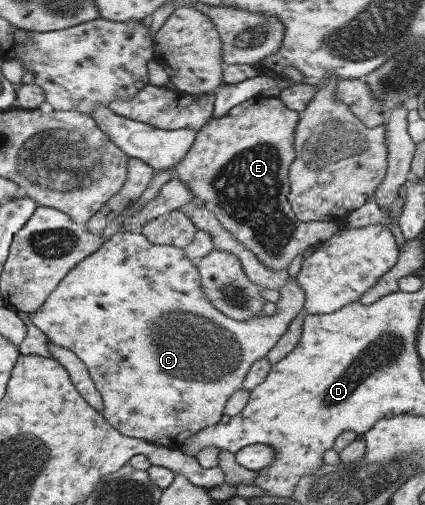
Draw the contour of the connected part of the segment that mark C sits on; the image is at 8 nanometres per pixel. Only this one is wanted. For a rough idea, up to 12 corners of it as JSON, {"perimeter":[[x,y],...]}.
{"perimeter":[[120,231],[23,323],[119,433],[178,449],[302,310],[235,321]]}

